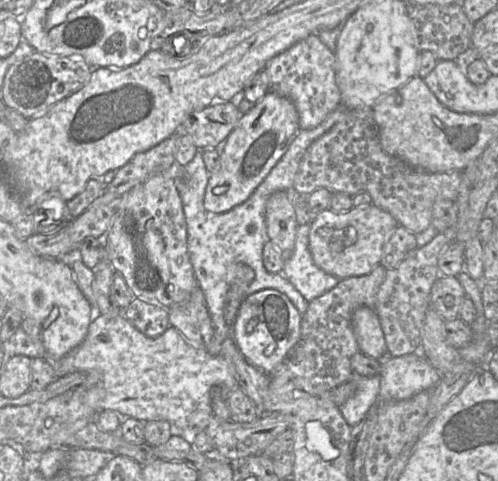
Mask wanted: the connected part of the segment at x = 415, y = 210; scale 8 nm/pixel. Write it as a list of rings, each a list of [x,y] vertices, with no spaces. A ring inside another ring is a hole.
[[[373,108],[352,109],[348,115],[329,131],[316,139],[305,151],[294,178],[293,189],[301,194],[326,188],[332,193],[346,193],[354,196],[367,192],[372,204],[388,212],[399,224],[415,235],[420,234],[431,225],[432,209],[437,199],[457,200],[463,180],[463,171],[454,170],[445,173],[431,173],[415,169],[397,157],[383,151],[380,144],[379,129],[374,119]]]

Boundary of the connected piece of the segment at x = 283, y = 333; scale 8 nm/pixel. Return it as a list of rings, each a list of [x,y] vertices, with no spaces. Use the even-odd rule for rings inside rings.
[[[263,289],[248,295],[232,326],[232,338],[241,355],[268,375],[295,346],[300,333],[301,314],[285,294],[275,289]]]

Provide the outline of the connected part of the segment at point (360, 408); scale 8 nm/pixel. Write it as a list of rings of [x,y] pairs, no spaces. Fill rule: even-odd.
[[[354,373],[350,379],[354,382],[355,392],[338,409],[347,424],[352,427],[365,417],[378,399],[380,378],[379,375],[362,376]]]

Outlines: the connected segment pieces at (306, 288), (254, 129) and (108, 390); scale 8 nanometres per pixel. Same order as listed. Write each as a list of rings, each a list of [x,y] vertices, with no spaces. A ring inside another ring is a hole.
[[[298,225],[292,255],[284,260],[285,276],[309,303],[336,286],[340,279],[315,265],[309,250],[310,225]]]
[[[268,91],[251,110],[242,114],[219,148],[219,163],[209,174],[204,208],[219,214],[245,202],[286,153],[299,130],[299,115],[294,104],[288,98]]]
[[[120,313],[119,315],[116,315],[116,316],[106,316],[106,315],[96,316],[96,318],[91,321],[91,323],[88,327],[88,332],[87,332],[87,335],[86,335],[84,341],[76,349],[74,349],[73,351],[71,351],[70,353],[68,353],[64,357],[62,357],[61,359],[59,359],[57,361],[52,361],[52,366],[53,366],[54,371],[57,374],[58,377],[62,377],[62,376],[65,376],[66,374],[76,372],[76,371],[91,371],[91,370],[99,371],[100,374],[101,374],[101,385],[102,385],[102,389],[103,389],[103,399],[102,399],[102,409],[101,410],[112,410],[112,411],[116,412],[117,414],[119,414],[122,418],[130,417],[130,418],[137,419],[141,422],[146,422],[146,421],[150,421],[150,420],[165,420],[165,421],[168,421],[172,425],[172,427],[175,429],[175,433],[181,433],[181,436],[186,436],[189,433],[202,431],[208,425],[210,418],[214,416],[213,411],[212,411],[212,407],[211,407],[211,391],[212,391],[213,388],[224,389],[224,391],[225,391],[225,403],[226,403],[226,393],[229,392],[229,391],[233,391],[237,388],[240,388],[239,385],[237,384],[235,378],[231,374],[227,362],[225,361],[225,359],[222,356],[220,356],[220,355],[217,355],[217,356],[210,355],[205,348],[203,348],[199,345],[194,345],[194,344],[188,342],[181,335],[181,333],[171,325],[161,335],[156,336],[154,338],[150,338],[150,337],[144,335],[143,333],[141,333],[139,330],[137,330],[122,315],[122,313]]]

